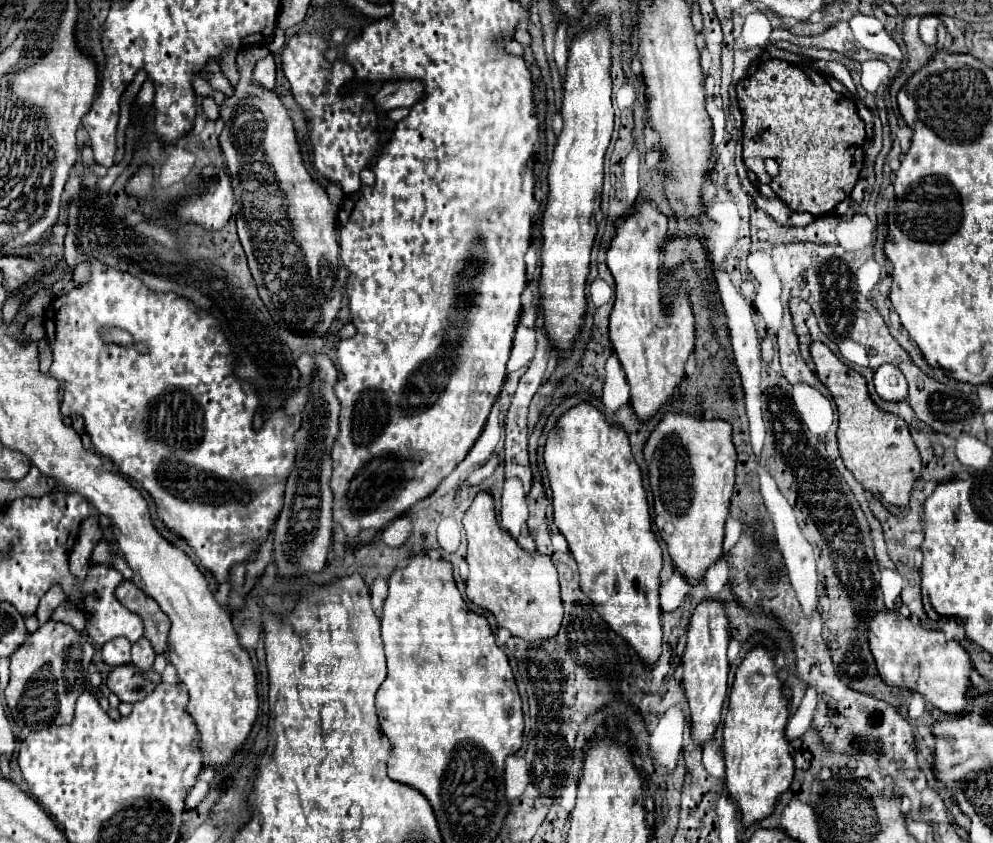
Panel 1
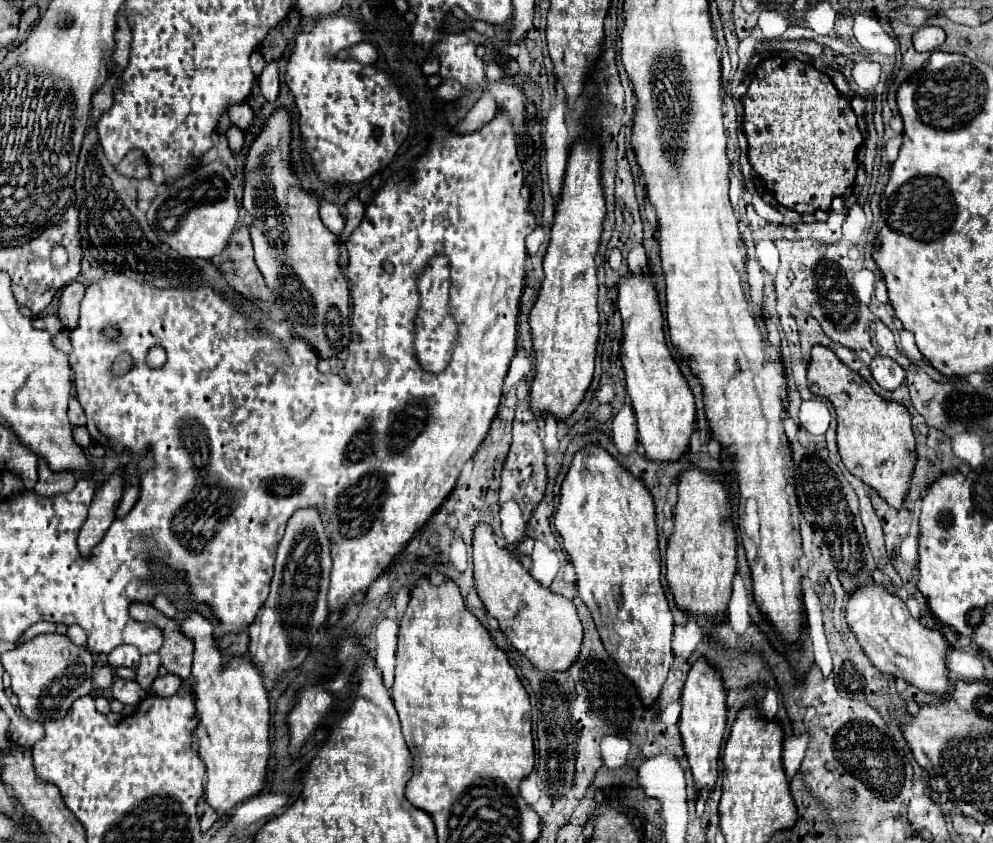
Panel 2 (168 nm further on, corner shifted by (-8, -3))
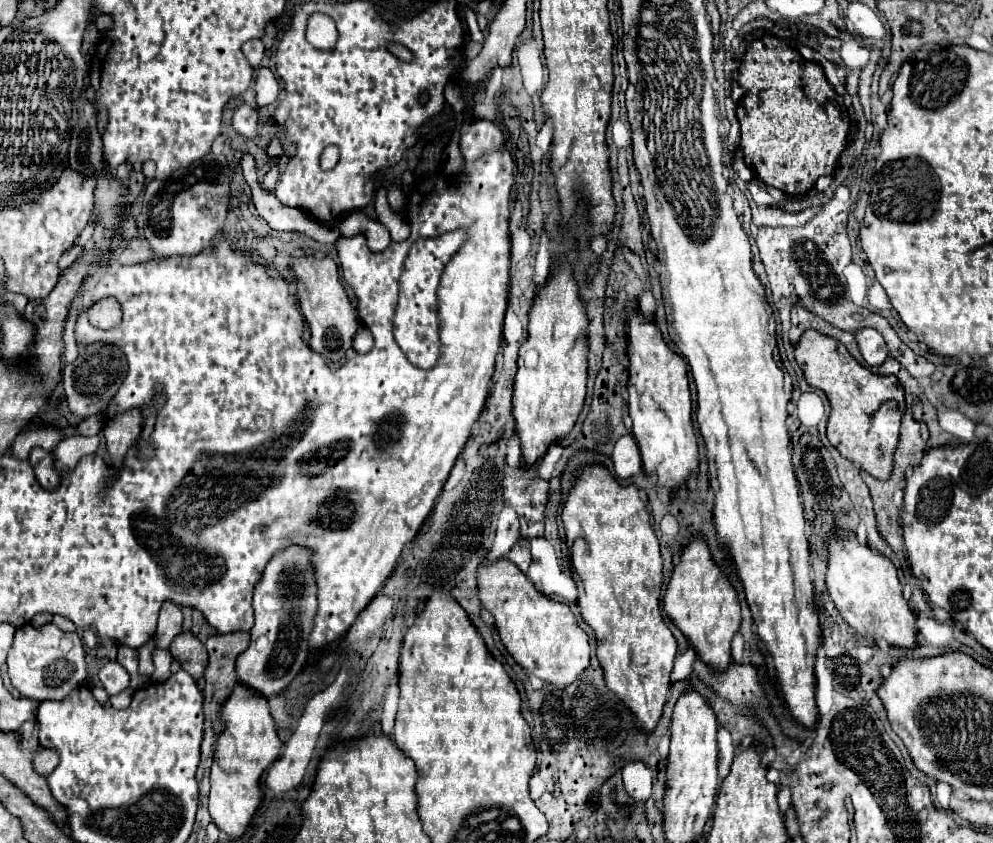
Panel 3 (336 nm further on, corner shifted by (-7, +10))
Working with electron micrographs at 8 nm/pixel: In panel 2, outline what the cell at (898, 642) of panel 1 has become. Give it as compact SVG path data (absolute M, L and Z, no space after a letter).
M862 583L854 589L844 609L846 621L854 637L858 639L862 651L868 655L872 665L888 675L902 675L906 683L916 685L918 689L932 695L946 695L950 681L946 677L946 651L948 641L940 631L922 627L906 607L906 603L888 591L882 583Z

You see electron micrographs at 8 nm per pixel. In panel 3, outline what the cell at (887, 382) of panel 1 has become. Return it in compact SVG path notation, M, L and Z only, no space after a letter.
M871 328L859 330L855 334L855 338L857 338L859 350L863 354L863 360L869 366L881 366L889 358L889 350L885 346L885 340L877 330L871 330Z

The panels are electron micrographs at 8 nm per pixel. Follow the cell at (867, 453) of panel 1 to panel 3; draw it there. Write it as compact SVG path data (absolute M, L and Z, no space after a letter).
M807 330L795 346L795 360L801 366L805 380L813 388L821 388L829 402L831 414L827 422L829 442L851 462L861 466L873 478L885 482L893 472L893 454L901 436L901 418L905 414L903 386L897 378L877 376L863 368L851 354L825 334Z

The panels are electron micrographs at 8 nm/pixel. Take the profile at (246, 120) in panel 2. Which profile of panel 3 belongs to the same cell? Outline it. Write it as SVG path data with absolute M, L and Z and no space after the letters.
M241 102L237 108L235 108L235 112L233 112L233 128L241 134L241 136L245 136L245 138L249 138L249 140L259 140L259 132L257 132L257 112L255 112L255 108L251 108L249 104L245 104L245 102Z

